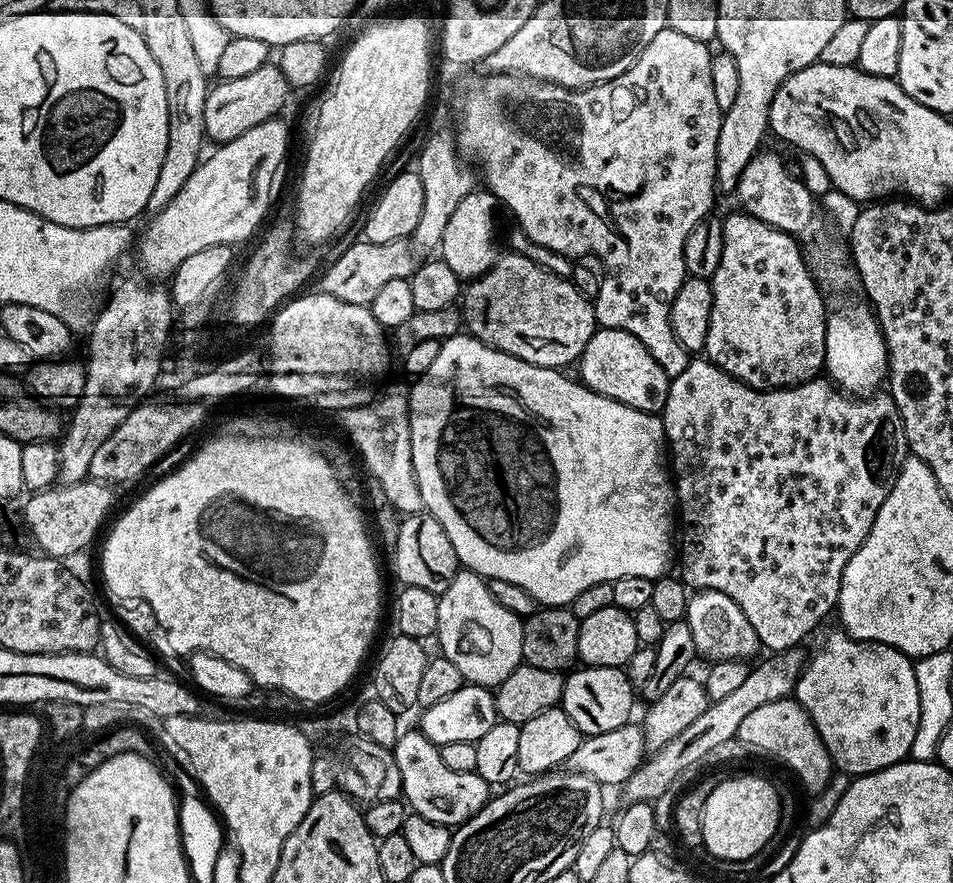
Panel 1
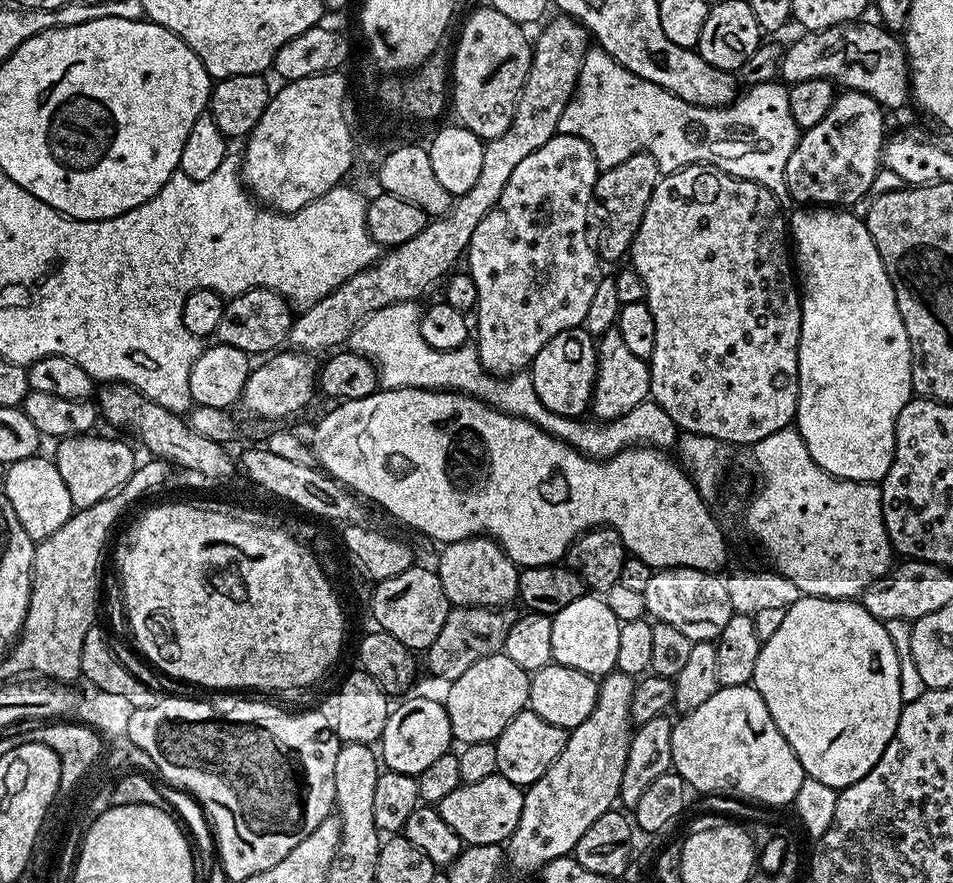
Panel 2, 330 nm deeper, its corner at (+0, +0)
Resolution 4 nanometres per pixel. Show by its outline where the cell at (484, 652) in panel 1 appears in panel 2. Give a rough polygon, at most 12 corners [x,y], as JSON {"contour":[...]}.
{"contour":[[487,536],[443,545],[434,571],[457,608],[503,608],[520,568]]}

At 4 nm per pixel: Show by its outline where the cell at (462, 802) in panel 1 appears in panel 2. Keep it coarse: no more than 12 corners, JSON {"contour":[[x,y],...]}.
{"contour":[[497,774],[442,798],[465,845],[503,845],[522,818],[521,785]]}

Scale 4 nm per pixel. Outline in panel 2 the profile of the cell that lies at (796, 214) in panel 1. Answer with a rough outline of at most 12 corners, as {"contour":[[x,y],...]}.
{"contour":[[790,216],[802,289],[794,427],[879,482],[912,347],[867,223]]}

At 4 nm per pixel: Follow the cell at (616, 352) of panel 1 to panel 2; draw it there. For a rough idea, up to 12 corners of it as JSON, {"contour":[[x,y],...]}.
{"contour":[[579,327],[554,334],[530,379],[546,410],[583,417],[596,344]]}

